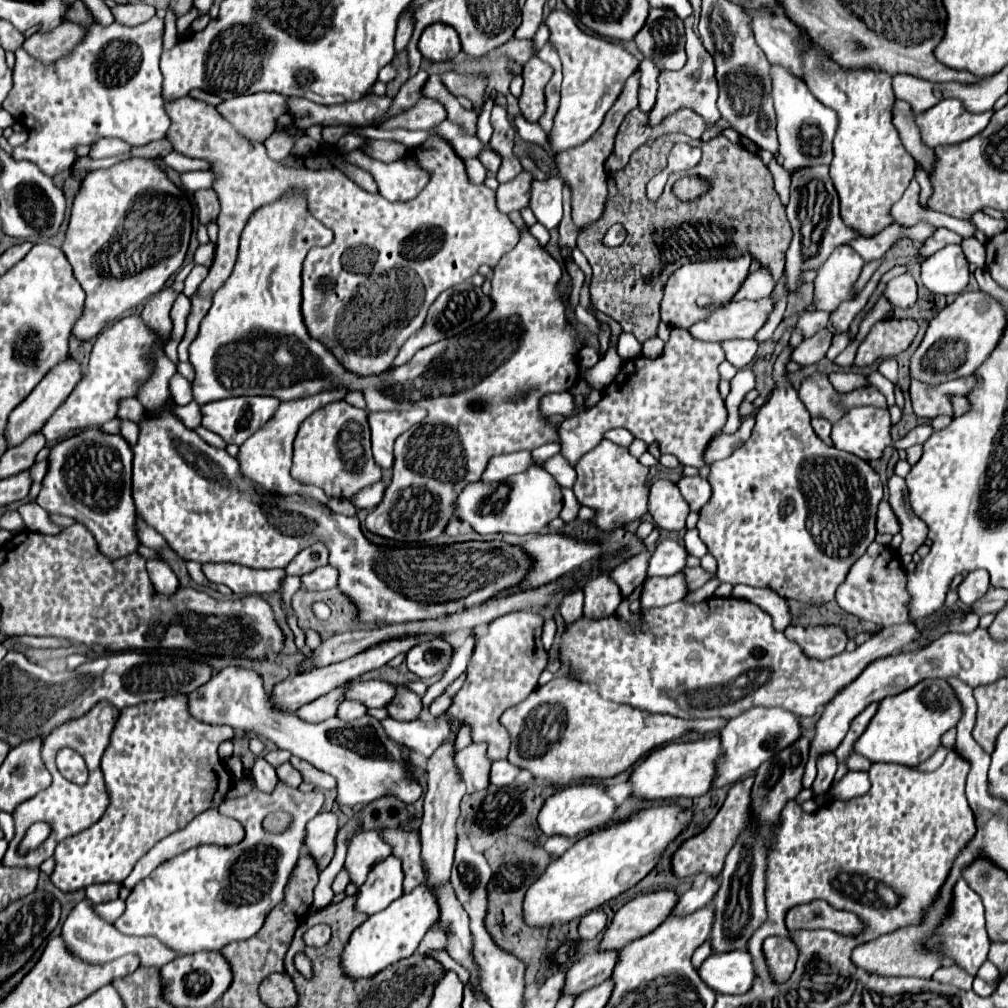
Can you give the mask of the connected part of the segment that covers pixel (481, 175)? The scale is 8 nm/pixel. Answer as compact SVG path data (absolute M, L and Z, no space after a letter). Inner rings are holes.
M468 158L464 160L470 182L473 184L482 184L487 176L486 168L478 158Z

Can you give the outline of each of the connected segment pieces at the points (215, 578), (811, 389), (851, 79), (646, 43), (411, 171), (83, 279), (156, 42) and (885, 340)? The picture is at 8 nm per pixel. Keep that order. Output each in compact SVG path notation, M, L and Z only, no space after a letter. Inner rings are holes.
M202 564L202 570L210 582L226 584L238 596L280 590L280 580L286 576L284 570L250 570L238 564Z
M814 374L812 378L802 382L798 396L812 418L826 418L828 422L838 422L846 410L858 406L874 406L874 408L888 408L884 394L874 386L856 388L852 392L840 394L828 382L824 374Z
M798 26L798 48L802 58L802 72L810 92L838 114L838 130L834 136L834 160L830 164L830 178L840 196L842 220L858 230L862 236L874 236L892 224L890 208L898 202L914 178L916 162L902 146L892 124L892 108L896 94L892 90L892 76L874 68L844 68L836 64L834 72L824 70L824 62L834 62L832 54L814 44L810 34Z
M666 8L650 10L644 28L634 38L644 58L656 62L660 70L680 70L686 64L684 40L682 20Z
M355 150L346 154L345 161L370 172L380 194L390 202L416 198L428 182L428 174L418 168L409 152L396 162L383 163Z
M130 158L106 170L92 170L82 180L62 250L86 292L84 314L74 336L88 342L126 310L160 292L186 256L192 234L192 206L184 192L146 158Z
M158 16L150 18L150 20L144 22L144 24L138 24L138 26L134 26L134 28L132 28L132 26L122 26L122 24L118 24L118 22L114 22L114 24L110 24L110 26L94 24L94 26L88 28L88 36L84 38L84 42L82 42L72 54L68 54L66 58L62 58L62 60L58 60L58 62L54 62L54 64L50 64L50 66L38 62L36 58L28 56L22 48L18 48L18 50L16 50L16 66L14 66L14 86L12 86L10 94L8 94L8 98L4 100L4 110L8 110L14 118L26 118L26 120L24 120L24 126L28 128L30 138L28 138L26 144L14 148L12 156L14 156L16 160L30 160L30 162L38 164L38 168L40 168L44 174L54 176L54 174L58 174L58 172L62 172L62 170L66 170L66 168L70 168L70 166L74 164L74 158L76 158L74 148L76 148L78 144L90 146L90 144L92 144L94 140L98 140L100 136L122 138L122 140L126 140L128 144L136 144L136 146L144 146L144 144L148 144L148 142L152 142L152 140L162 140L162 138L166 138L166 130L168 130L168 126L170 126L170 118L168 118L168 114L164 112L164 106L162 106L162 72L160 72L160 68L158 68L158 60L160 60L160 54L162 54L162 36L164 36L164 20L158 18Z
M880 320L872 326L868 336L858 348L856 366L870 366L872 362L886 358L886 356L896 356L902 350L910 346L918 332L918 324L914 320Z

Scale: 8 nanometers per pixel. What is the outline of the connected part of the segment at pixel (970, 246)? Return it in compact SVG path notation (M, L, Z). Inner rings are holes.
M969 238L962 241L961 247L969 263L978 267L985 264L986 249L984 244L981 244L975 238Z

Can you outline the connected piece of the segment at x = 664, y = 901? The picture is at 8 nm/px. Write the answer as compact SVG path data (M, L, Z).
M660 890L630 900L616 912L598 944L598 950L622 950L632 940L652 932L668 918L676 902L678 896L670 890Z

